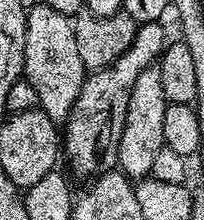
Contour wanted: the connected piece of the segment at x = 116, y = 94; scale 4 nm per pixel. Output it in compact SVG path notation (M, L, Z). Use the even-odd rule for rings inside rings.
M140 24L131 45L115 62L86 74L78 99L74 101L73 108L63 122L63 155L69 158L69 165L75 172L97 177L117 167L119 137L123 137L131 89L139 73L143 73L143 69L152 66L155 61L153 30L154 24Z

